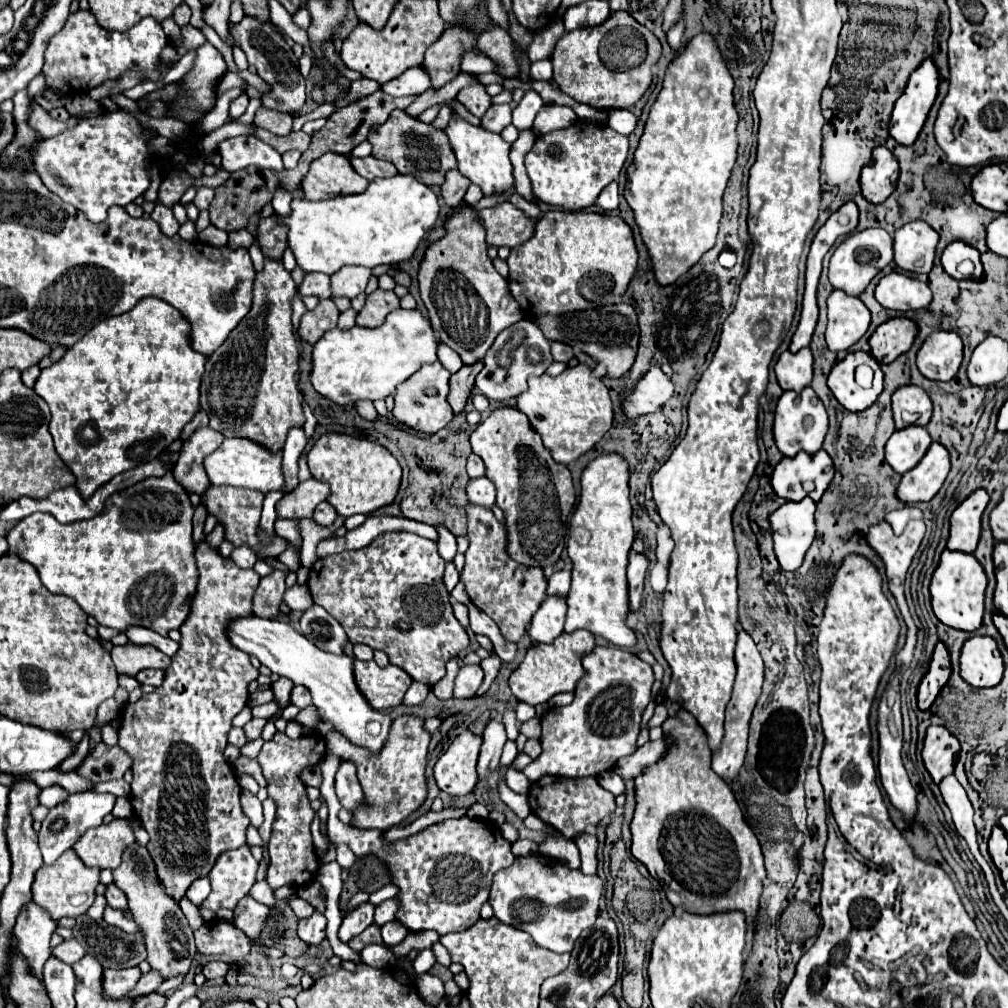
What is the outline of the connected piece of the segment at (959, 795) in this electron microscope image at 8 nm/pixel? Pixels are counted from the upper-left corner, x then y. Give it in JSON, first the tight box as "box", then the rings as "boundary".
{"box":[939,774,969,804],"boundary":[[[953,774],[947,776],[947,778],[939,784],[939,790],[941,790],[941,796],[943,796],[945,804],[951,804],[951,800],[969,800],[965,788],[959,784],[959,780],[957,780]]]}

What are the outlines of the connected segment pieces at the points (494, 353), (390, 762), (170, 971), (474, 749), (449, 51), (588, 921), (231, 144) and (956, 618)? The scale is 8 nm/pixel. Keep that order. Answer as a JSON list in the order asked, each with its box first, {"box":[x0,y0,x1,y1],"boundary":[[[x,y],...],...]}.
[{"box":[477,320,553,400],"boundary":[[[521,320],[495,338],[483,360],[483,370],[477,374],[477,388],[489,400],[517,398],[521,392],[527,390],[527,378],[541,376],[551,362],[553,360],[549,352],[549,340],[543,336],[543,332],[539,332],[539,328],[535,328],[533,322]]]},{"box":[325,716,431,830],"boundary":[[[399,716],[393,720],[389,736],[379,754],[357,748],[339,732],[333,732],[325,738],[327,752],[341,758],[355,760],[355,766],[357,766],[357,778],[363,788],[365,804],[351,812],[353,828],[387,830],[391,826],[399,826],[413,810],[417,810],[425,802],[425,796],[427,796],[425,762],[427,762],[429,740],[431,740],[431,734],[423,730],[423,718],[415,718],[415,716]]]},{"box":[113,842,197,980],"boundary":[[[139,842],[129,844],[123,852],[121,866],[113,870],[113,878],[115,878],[115,884],[125,892],[129,900],[129,912],[133,914],[133,918],[141,928],[141,934],[145,936],[145,946],[149,952],[147,962],[151,964],[151,970],[159,972],[163,980],[185,976],[197,952],[193,930],[187,918],[183,916],[181,908],[175,908],[175,900],[171,900],[165,894],[161,882],[155,876],[155,864],[149,852],[145,850],[145,846],[141,846]]]},{"box":[433,730,481,798],"boundary":[[[465,730],[453,740],[449,750],[437,760],[433,776],[437,786],[451,798],[473,792],[477,784],[477,756],[481,738]]]},{"box":[423,28,477,90],"boundary":[[[445,28],[441,38],[427,48],[423,68],[431,78],[431,88],[439,90],[453,80],[461,70],[461,54],[471,50],[477,36],[465,28]]]},{"box":[489,854,603,952],"boundary":[[[529,854],[515,858],[509,868],[495,874],[489,904],[499,922],[529,932],[539,946],[553,952],[571,952],[579,934],[595,924],[601,892],[603,880],[597,874],[587,876],[581,870],[569,870],[555,858]]]},{"box":[217,136,283,172],"boundary":[[[251,136],[227,138],[217,144],[217,150],[223,158],[223,168],[229,172],[237,172],[247,166],[259,166],[271,170],[283,168],[281,154],[259,138],[251,138]]]},{"box":[929,550,987,632],"boundary":[[[943,550],[939,566],[933,572],[931,586],[929,586],[933,614],[937,616],[939,622],[947,624],[949,628],[973,632],[981,626],[981,620],[983,620],[985,588],[987,588],[987,576],[973,554]]]}]

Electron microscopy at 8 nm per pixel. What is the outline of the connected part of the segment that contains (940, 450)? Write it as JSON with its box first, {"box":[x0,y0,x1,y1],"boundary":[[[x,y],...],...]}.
{"box":[895,442,949,504],"boundary":[[[933,442],[923,460],[901,476],[901,482],[895,490],[897,498],[905,504],[929,502],[943,486],[949,466],[949,452],[941,444]]]}

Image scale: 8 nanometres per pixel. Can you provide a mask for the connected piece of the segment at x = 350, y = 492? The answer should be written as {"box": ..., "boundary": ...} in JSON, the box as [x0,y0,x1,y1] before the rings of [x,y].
{"box":[307,434,401,516],"boundary":[[[323,434],[307,454],[309,470],[315,480],[323,480],[329,484],[331,494],[327,502],[335,508],[337,516],[353,516],[353,514],[373,514],[375,510],[389,506],[399,490],[401,482],[401,466],[391,456],[391,452],[377,442],[359,440],[347,434]]]}

